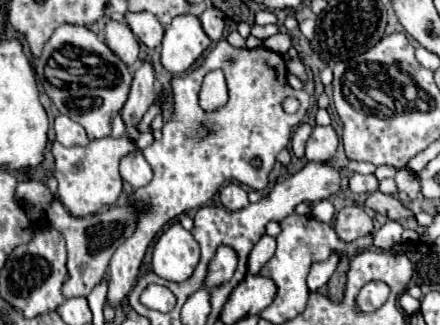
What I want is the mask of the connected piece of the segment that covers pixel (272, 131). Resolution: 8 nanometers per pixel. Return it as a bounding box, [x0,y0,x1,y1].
[110,39,310,305]

